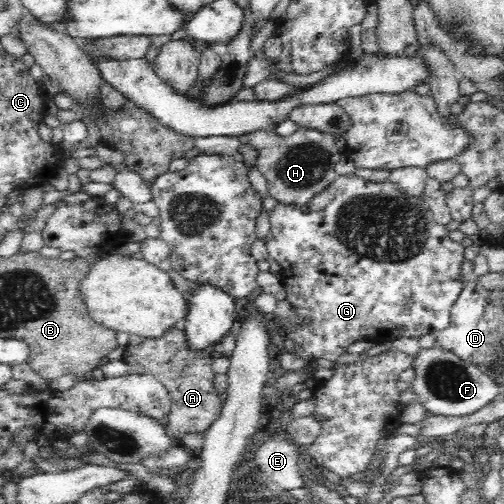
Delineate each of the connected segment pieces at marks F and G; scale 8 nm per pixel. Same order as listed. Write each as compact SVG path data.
M436 345L422 348L413 358L412 368L415 377L410 388L417 394L417 399L426 410L434 415L462 417L471 416L480 408L488 406L498 394L499 384L476 365L464 362L458 356L446 352Z
M354 174L338 175L332 184L324 188L324 191L317 196L314 196L305 208L298 209L296 206L276 205L270 214L270 225L271 230L262 241L269 251L268 259L277 261L281 266L281 274L286 275L283 281L286 291L285 299L294 311L292 321L289 318L277 318L276 320L280 324L283 338L290 340L290 342L296 342L298 351L311 362L319 358L335 362L340 354L346 352L350 344L358 342L358 340L385 343L398 340L398 338L435 336L451 324L450 312L452 306L465 284L462 281L461 274L462 263L465 261L465 248L462 247L461 243L451 240L446 226L436 223L434 214L421 197L407 195L390 182L368 182Z

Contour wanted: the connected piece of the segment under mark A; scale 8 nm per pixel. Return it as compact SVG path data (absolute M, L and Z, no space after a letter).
M173 325L160 336L144 338L130 335L124 348L123 361L128 375L153 376L164 385L171 398L168 414L164 417L164 430L178 444L190 433L204 433L222 416L224 401L218 398L214 388L212 360L218 356L218 343L212 343L201 349L195 349L188 343L186 331L181 325Z

